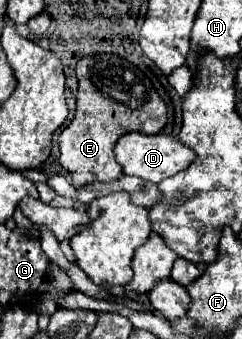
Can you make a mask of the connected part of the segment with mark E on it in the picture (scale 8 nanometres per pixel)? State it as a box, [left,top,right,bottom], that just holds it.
[58,54,166,188]

